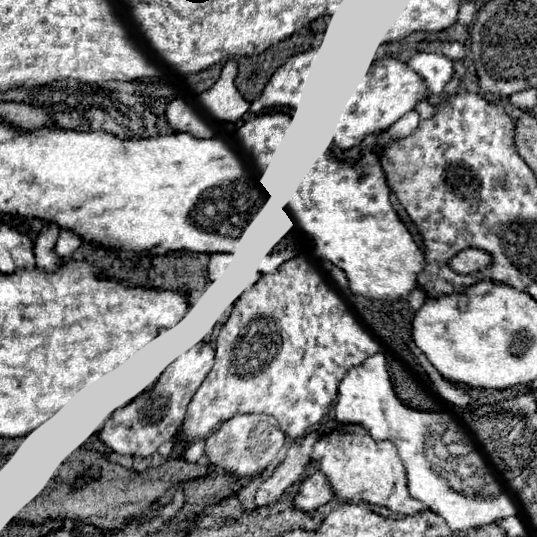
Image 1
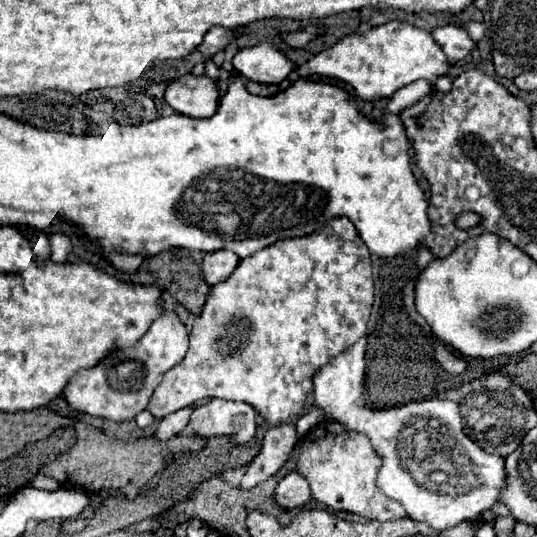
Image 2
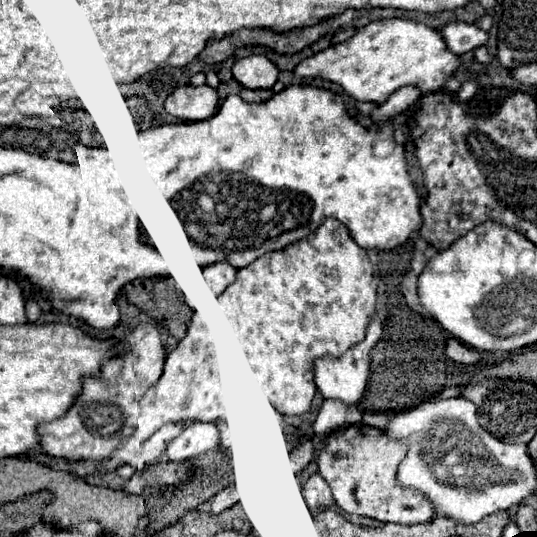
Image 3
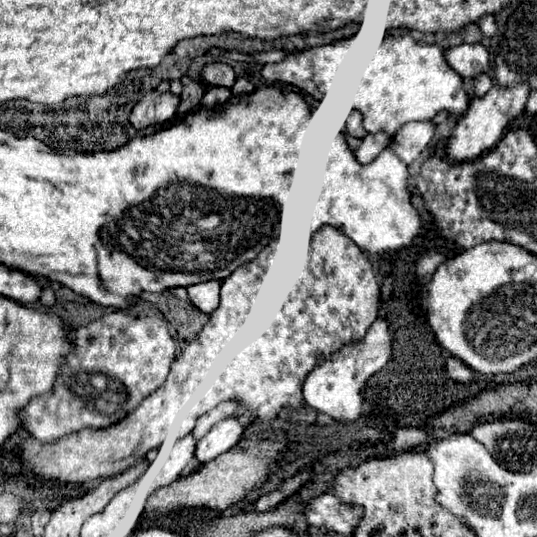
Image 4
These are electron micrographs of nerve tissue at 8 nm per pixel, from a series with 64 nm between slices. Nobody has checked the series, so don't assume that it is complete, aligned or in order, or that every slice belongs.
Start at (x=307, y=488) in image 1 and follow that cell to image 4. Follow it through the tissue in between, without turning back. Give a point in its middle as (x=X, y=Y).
(x=325, y=513)

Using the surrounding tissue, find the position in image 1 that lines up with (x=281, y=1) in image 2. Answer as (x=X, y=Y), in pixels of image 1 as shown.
(x=236, y=40)

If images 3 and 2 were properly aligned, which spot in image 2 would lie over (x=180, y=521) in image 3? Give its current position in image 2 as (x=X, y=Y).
(x=212, y=493)

